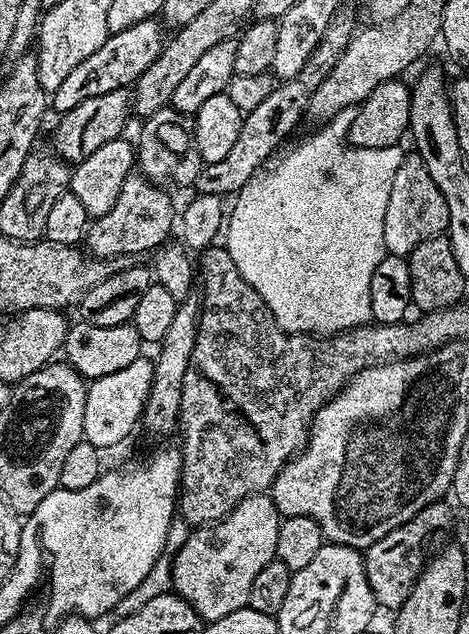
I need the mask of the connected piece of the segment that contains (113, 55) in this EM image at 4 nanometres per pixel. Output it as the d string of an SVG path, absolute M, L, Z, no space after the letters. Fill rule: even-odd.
M155 19L137 22L130 26L130 30L111 33L106 42L102 42L102 46L98 46L98 50L90 54L90 58L84 59L62 81L58 90L50 93L51 107L57 108L57 113L63 114L74 110L74 106L79 106L81 102L86 102L86 98L98 98L98 94L110 94L119 88L127 89L135 85L136 79L156 61L165 43L165 29Z

